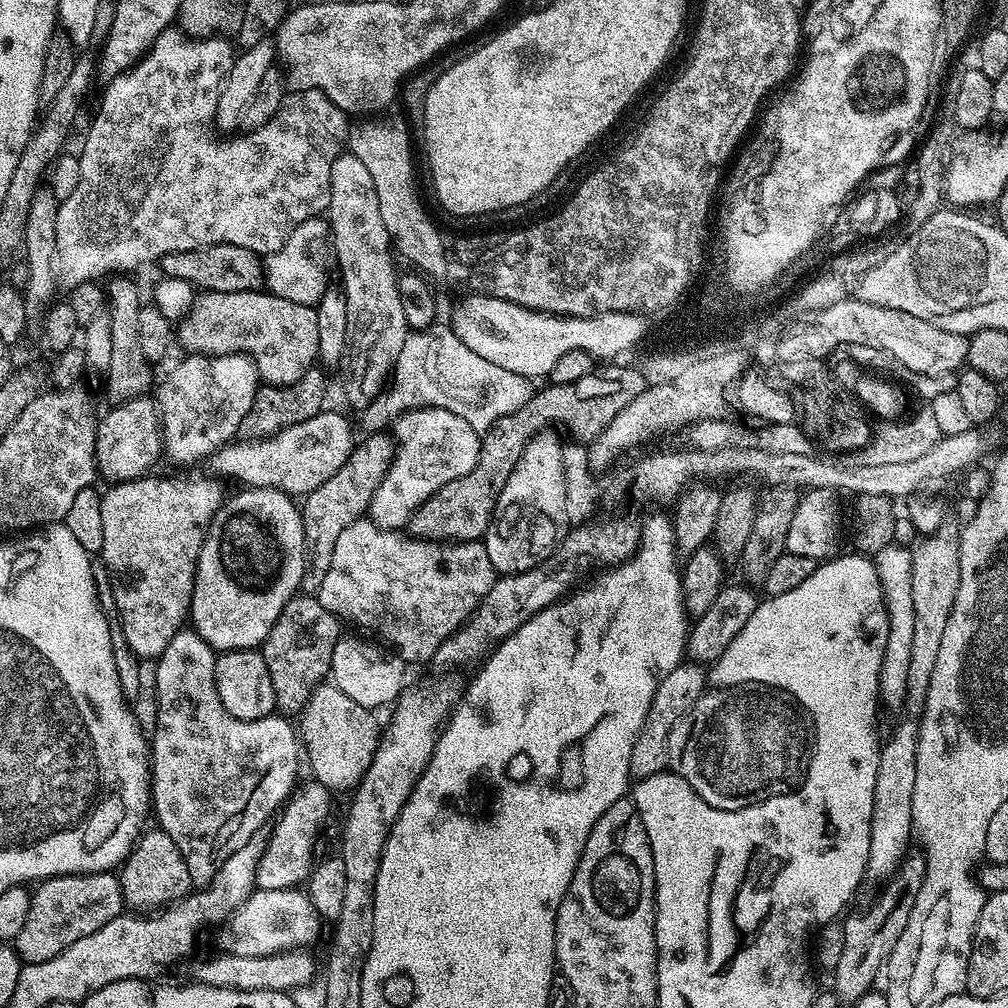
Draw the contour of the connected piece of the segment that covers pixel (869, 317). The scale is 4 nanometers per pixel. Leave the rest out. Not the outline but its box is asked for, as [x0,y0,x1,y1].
[819,298,968,377]

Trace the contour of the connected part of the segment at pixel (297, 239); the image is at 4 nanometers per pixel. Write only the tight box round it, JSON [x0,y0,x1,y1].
[262,219,330,306]

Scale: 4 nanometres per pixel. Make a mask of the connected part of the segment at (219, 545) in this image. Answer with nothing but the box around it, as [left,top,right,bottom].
[190,487,304,653]

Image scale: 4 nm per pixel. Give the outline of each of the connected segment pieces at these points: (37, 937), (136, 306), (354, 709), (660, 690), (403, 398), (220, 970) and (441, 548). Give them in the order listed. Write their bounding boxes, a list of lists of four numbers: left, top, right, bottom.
[[14,872,125,964],[103,275,153,406],[298,684,380,792],[630,662,710,780],[361,322,534,434],[191,948,318,993],[318,518,498,665]]

